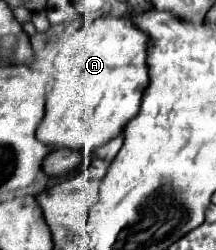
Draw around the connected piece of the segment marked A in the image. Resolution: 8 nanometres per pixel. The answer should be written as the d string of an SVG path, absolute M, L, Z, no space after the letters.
M99 17L85 21L85 25L71 35L59 49L55 57L55 85L47 95L45 119L37 129L37 139L51 149L77 149L91 155L109 139L121 135L123 127L139 113L139 103L143 91L149 85L149 49L151 37L135 25L131 17Z

